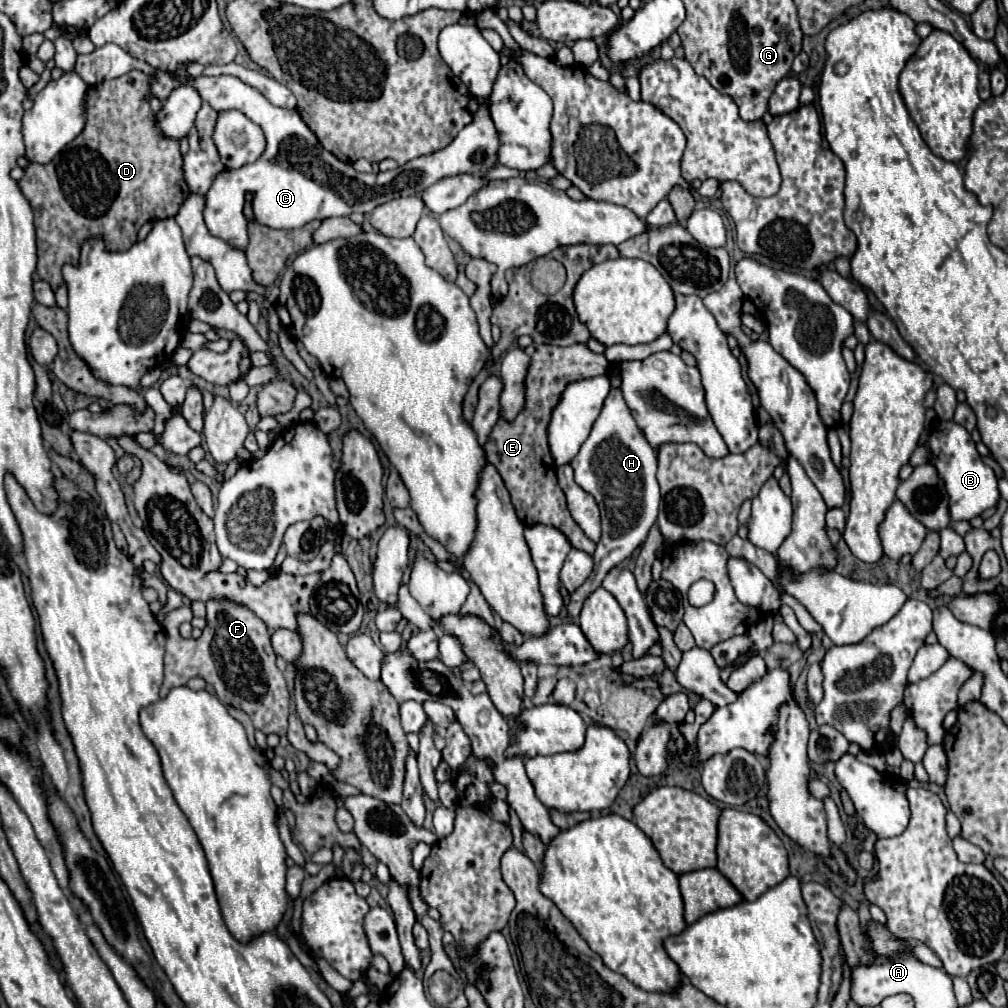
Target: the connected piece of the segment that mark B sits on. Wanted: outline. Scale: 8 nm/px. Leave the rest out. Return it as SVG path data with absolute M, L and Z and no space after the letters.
M956 421L940 423L934 431L930 431L926 439L926 449L930 455L928 463L932 463L940 479L944 479L944 489L948 491L950 499L952 521L970 521L972 517L978 517L982 511L998 505L1000 491L996 473L982 461L970 433L962 425L958 425Z

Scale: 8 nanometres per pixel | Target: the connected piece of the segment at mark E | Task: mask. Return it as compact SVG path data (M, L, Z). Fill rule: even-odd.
M532 343L526 347L526 353L530 355L532 363L526 377L526 409L512 421L506 423L504 419L498 419L496 427L492 429L488 443L486 443L486 457L488 461L498 469L502 475L506 489L510 491L512 505L516 509L516 515L524 525L552 525L560 529L574 549L586 551L588 555L594 555L596 543L580 531L580 525L572 519L566 497L556 481L556 465L550 457L548 439L546 439L546 427L550 423L550 413L560 401L562 391L568 383L576 379L606 375L610 369L610 363L604 355L592 353L586 345L576 343L572 347L552 347L552 345L538 345Z

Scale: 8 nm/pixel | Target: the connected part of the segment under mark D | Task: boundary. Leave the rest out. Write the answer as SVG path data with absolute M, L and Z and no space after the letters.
M130 71L128 75L92 87L88 91L88 121L84 131L48 165L30 163L26 167L24 183L20 179L18 185L20 189L24 189L22 193L30 201L34 211L38 239L36 275L44 281L48 281L50 275L52 289L58 289L58 285L62 285L64 281L64 263L78 263L80 245L88 237L104 235L108 251L126 251L132 247L140 227L146 221L174 217L190 195L182 173L182 153L178 149L178 141L164 139L156 133L154 115L148 105L148 75L144 75L142 71Z

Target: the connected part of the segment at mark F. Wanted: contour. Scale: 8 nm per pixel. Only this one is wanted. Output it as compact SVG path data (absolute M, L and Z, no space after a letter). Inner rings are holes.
M208 599L206 609L208 625L200 639L184 639L176 631L166 631L164 683L160 697L166 697L172 687L186 685L192 677L202 677L216 689L218 699L224 701L224 705L246 711L256 729L280 737L286 735L290 695L284 675L276 667L276 653L272 651L266 623L256 613L230 599Z

